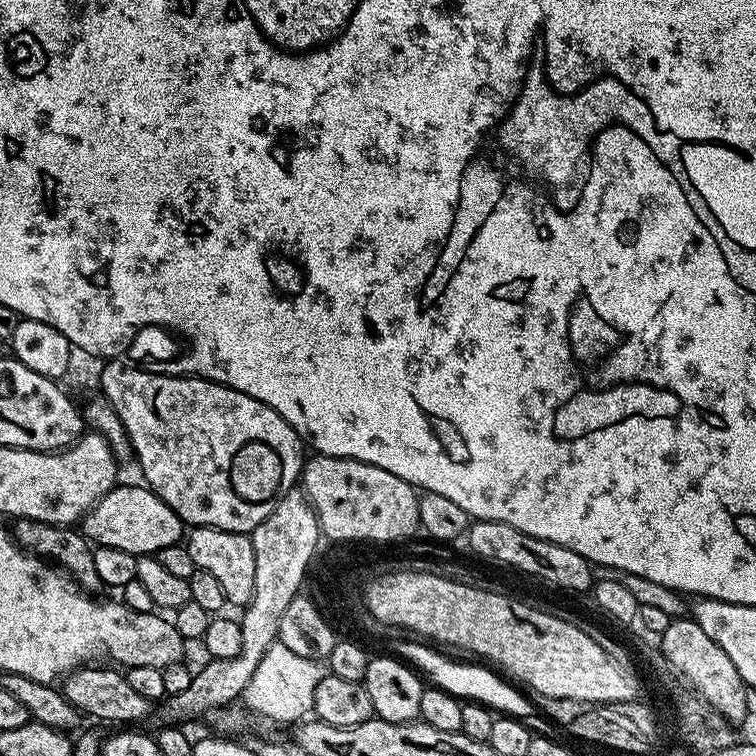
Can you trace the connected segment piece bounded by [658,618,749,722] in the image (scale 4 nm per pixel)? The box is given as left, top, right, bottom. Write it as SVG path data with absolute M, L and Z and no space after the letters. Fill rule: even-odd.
M673 619L666 634L658 637L658 644L660 644L659 651L666 657L669 665L673 669L676 667L693 684L691 687L698 695L707 704L714 706L714 710L723 714L725 720L737 722L736 720L747 721L749 719L746 710L748 685L745 684L742 674L738 674L734 662L730 662L726 650L722 650L722 646L718 646L718 642L714 642L714 638L710 638L710 634L705 634L702 631L702 626L698 626L695 619Z

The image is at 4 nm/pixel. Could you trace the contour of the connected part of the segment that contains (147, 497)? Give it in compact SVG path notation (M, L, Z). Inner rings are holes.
M121 483L119 486L111 488L84 516L82 531L89 541L93 545L102 548L126 550L134 557L150 556L161 552L166 546L174 546L181 543L182 537L186 532L186 525L183 520L178 518L178 514L174 514L174 510L170 510L170 506L166 506L166 502L162 502L162 498L155 496L151 488L141 486L139 483L137 483L138 485L123 484Z

